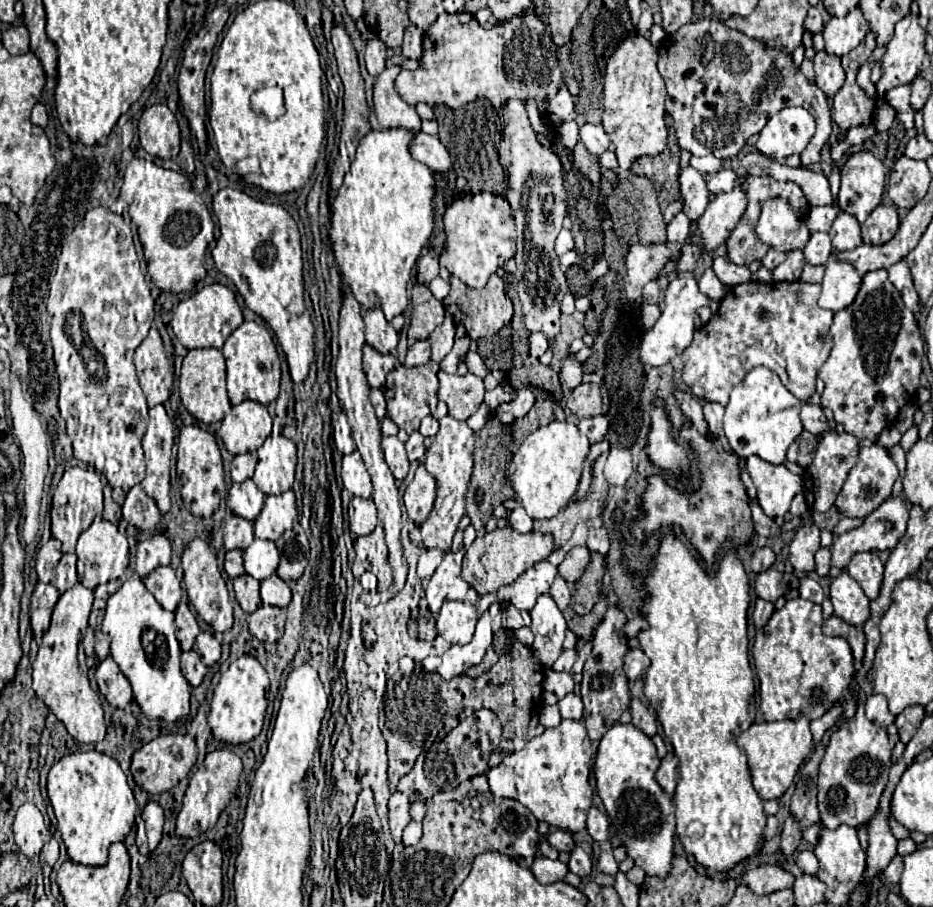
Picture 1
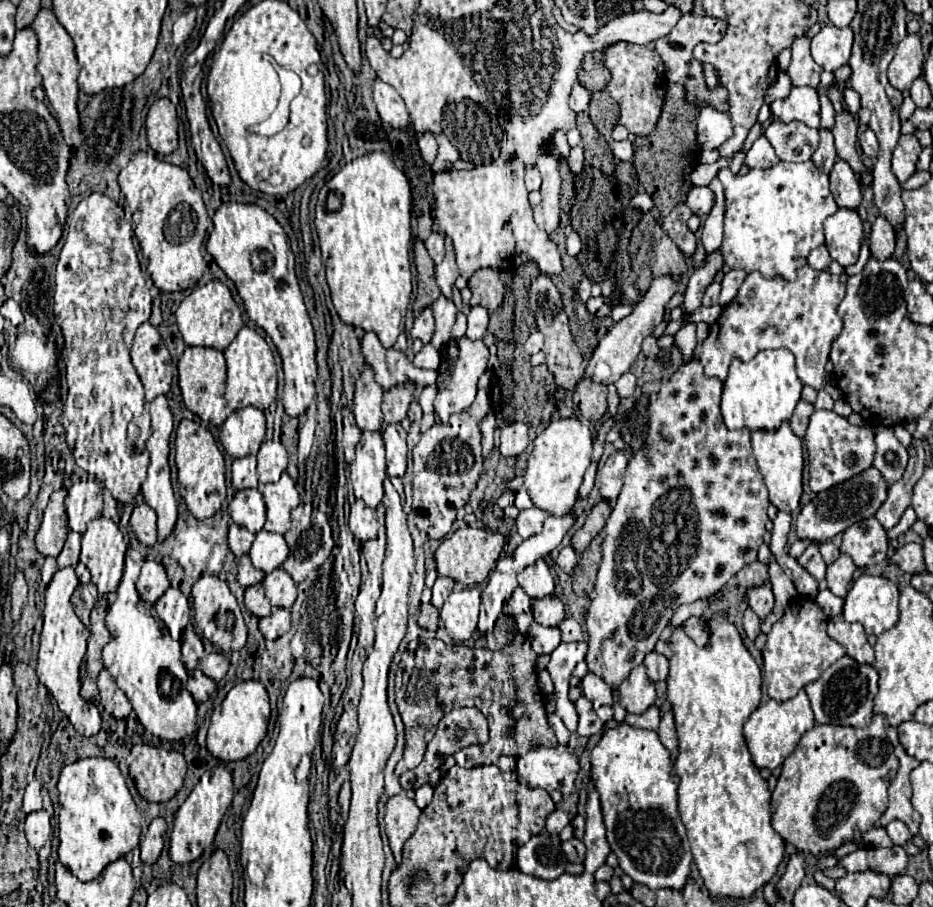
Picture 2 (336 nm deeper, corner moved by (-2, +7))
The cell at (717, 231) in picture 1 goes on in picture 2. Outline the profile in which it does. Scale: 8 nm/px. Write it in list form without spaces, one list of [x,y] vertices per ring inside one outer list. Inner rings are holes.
[[[656,276],[652,280],[648,292],[642,296],[642,300],[638,304],[634,304],[632,314],[626,316],[626,318],[622,318],[620,322],[616,322],[608,330],[608,334],[600,340],[598,348],[594,350],[594,354],[592,354],[592,358],[590,358],[588,366],[586,366],[586,376],[592,378],[592,382],[598,382],[598,384],[614,384],[624,372],[630,370],[632,362],[640,354],[642,340],[646,336],[650,336],[654,332],[654,328],[662,322],[664,306],[678,292],[678,286],[680,286],[680,278],[678,276]]]

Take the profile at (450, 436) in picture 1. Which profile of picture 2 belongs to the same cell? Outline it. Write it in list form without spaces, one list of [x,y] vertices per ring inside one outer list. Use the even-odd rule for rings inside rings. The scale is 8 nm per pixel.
[[[466,336],[456,342],[452,354],[456,354],[454,372],[448,378],[442,378],[438,396],[434,400],[436,416],[442,424],[452,414],[464,412],[470,408],[470,404],[476,398],[476,382],[486,370],[488,362],[488,348],[482,344],[482,340],[468,340]]]

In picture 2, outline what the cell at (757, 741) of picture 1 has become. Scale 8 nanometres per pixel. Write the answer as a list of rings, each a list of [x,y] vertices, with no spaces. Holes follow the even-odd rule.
[[[800,690],[794,698],[790,698],[786,702],[768,700],[766,704],[758,706],[750,714],[748,722],[744,724],[744,738],[746,738],[746,744],[752,754],[754,764],[758,768],[768,768],[768,770],[782,766],[786,756],[790,756],[790,752],[794,752],[798,740],[812,726],[814,726],[814,712],[810,708],[810,702],[808,702],[808,696],[804,694],[804,690]]]

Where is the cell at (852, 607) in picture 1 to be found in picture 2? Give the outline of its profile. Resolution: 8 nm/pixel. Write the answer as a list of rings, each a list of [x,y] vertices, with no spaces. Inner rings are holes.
[[[862,574],[844,598],[846,622],[860,622],[866,634],[882,634],[898,622],[898,588],[884,576]]]

